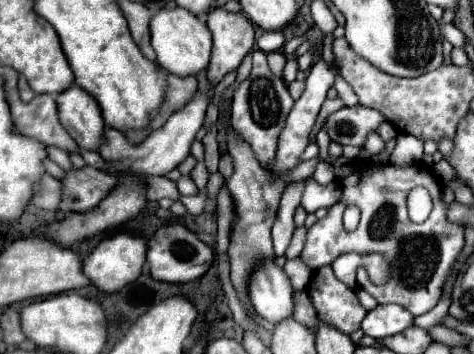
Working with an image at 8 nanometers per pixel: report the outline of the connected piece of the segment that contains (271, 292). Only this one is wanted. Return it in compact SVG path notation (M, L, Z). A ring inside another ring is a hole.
M272 260L256 268L250 278L250 300L254 298L254 310L272 324L292 318L292 286L288 276Z

